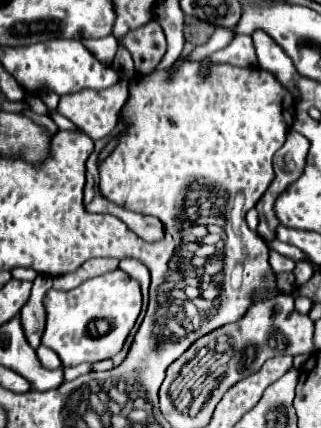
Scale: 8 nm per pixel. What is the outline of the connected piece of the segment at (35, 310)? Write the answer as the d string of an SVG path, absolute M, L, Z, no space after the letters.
M38 275L30 293L28 303L22 307L20 315L22 315L22 327L26 333L28 343L32 345L32 349L36 349L40 345L42 333L44 333L44 323L46 323L46 309L44 309L44 295L48 293L48 289L52 287L52 277L48 275Z

